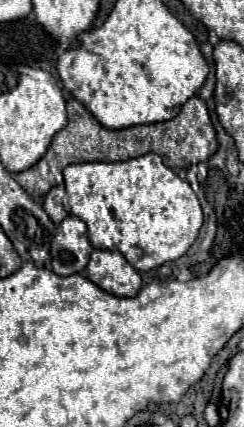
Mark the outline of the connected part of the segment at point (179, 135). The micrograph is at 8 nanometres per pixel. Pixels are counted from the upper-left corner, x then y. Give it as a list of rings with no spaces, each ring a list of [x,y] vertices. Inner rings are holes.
[[[200,97],[188,99],[182,105],[182,111],[170,121],[152,123],[152,125],[136,125],[136,127],[128,127],[128,129],[120,129],[120,131],[102,127],[92,117],[92,113],[88,113],[88,109],[76,99],[68,99],[66,109],[68,109],[68,125],[54,135],[52,145],[48,147],[48,153],[44,155],[44,159],[40,159],[34,167],[26,169],[24,173],[16,175],[16,181],[20,183],[20,187],[26,189],[26,193],[34,201],[40,201],[52,187],[63,183],[63,169],[70,161],[72,163],[78,163],[78,161],[128,161],[132,157],[140,157],[146,153],[158,153],[162,157],[164,165],[168,165],[172,169],[186,169],[190,165],[208,161],[218,151],[216,131],[212,127],[206,101]]]

